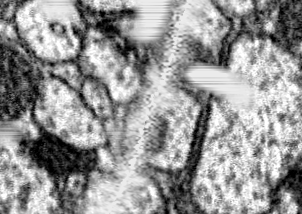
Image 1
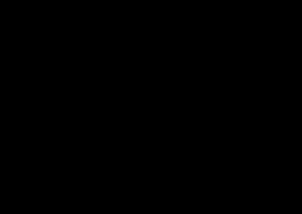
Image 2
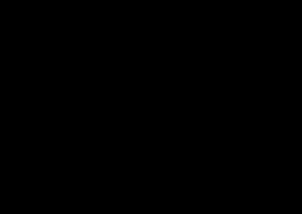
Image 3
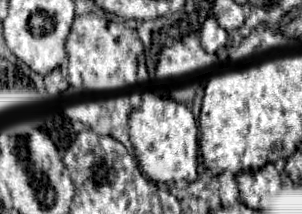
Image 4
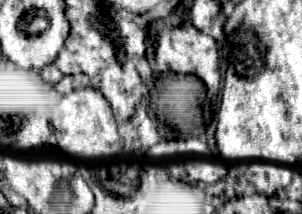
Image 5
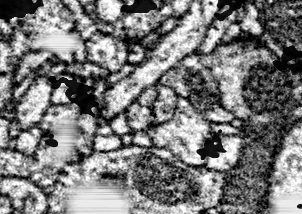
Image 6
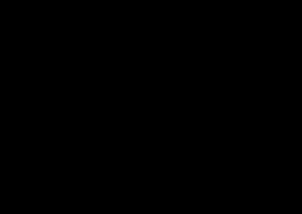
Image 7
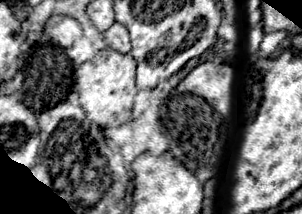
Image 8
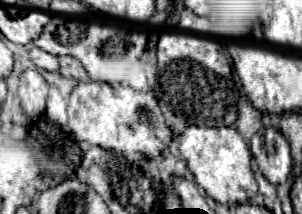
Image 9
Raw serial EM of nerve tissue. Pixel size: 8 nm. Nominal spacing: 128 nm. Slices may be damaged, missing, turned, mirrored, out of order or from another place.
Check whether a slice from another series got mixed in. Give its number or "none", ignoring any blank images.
6

